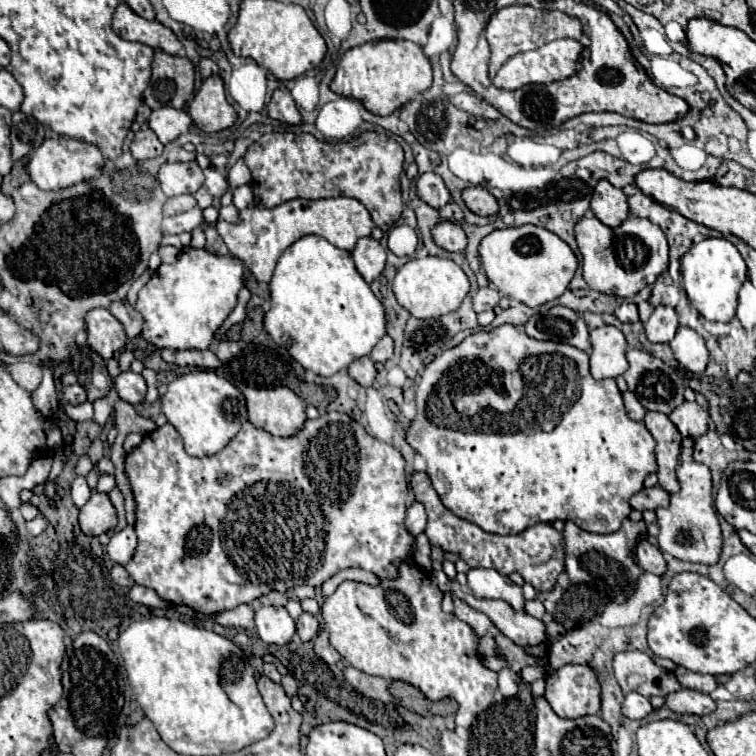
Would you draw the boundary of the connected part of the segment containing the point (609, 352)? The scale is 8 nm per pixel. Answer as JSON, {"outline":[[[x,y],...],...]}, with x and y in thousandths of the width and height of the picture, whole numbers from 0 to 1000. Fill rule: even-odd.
{"outline":[[[794,431],[780,437],[783,468],[780,468],[780,495],[791,503],[815,500],[828,492],[828,450],[825,442],[812,431]]]}

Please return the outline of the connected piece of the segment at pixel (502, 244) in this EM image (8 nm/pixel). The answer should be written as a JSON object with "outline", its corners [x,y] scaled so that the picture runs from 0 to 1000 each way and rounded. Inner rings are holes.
{"outline":[[[704,296],[685,302],[664,302],[646,310],[635,323],[635,347],[646,370],[669,394],[680,394],[706,407],[746,389],[757,370],[765,344],[754,325],[722,302]]]}

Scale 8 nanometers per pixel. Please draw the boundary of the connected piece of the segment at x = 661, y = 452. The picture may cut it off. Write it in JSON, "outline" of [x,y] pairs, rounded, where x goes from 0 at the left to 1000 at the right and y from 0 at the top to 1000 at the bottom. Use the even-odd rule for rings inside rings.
{"outline":[[[854,545],[852,561],[860,569],[860,574],[868,582],[868,608],[870,608],[870,643],[878,646],[884,653],[897,651],[897,635],[894,635],[894,616],[899,603],[899,571],[886,558],[881,548],[873,545]]]}

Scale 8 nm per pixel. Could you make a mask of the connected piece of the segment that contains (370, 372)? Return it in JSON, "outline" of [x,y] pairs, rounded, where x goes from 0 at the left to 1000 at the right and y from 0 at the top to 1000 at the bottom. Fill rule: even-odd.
{"outline":[[[481,471],[481,474],[474,474],[468,476],[463,484],[460,484],[460,497],[466,503],[471,503],[476,511],[492,511],[495,500],[497,500],[497,487],[495,487],[495,479]]]}

